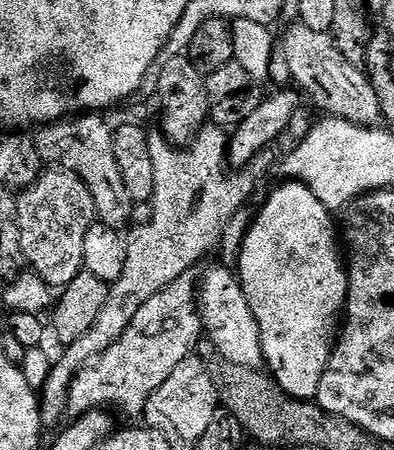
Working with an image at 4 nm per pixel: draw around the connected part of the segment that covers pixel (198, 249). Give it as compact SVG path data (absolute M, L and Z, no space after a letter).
M206 125L186 148L173 146L164 134L150 134L149 148L151 149L151 161L155 168L155 193L151 200L153 220L150 223L134 226L128 232L127 269L123 269L123 277L119 277L119 281L111 284L109 300L107 305L103 305L103 313L99 313L99 321L95 321L95 325L91 325L91 329L87 329L87 333L83 333L83 337L79 337L79 341L68 344L64 348L65 356L54 362L45 386L40 388L42 428L49 429L49 427L55 426L61 418L66 418L69 410L69 390L74 377L87 364L98 359L104 351L111 349L111 345L115 345L119 341L119 337L123 337L123 333L131 325L131 321L135 321L135 313L139 313L139 309L143 309L143 305L147 305L147 301L151 301L151 297L155 297L155 293L167 289L167 285L171 285L171 281L190 274L194 270L192 267L224 235L227 235L229 223L235 217L235 213L242 211L246 206L245 202L252 197L257 182L268 173L269 166L273 163L269 153L256 155L244 169L231 170L227 162L229 140L230 136L227 134L226 128L214 125Z

